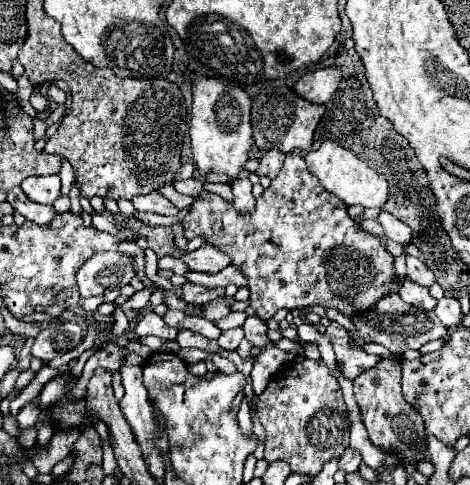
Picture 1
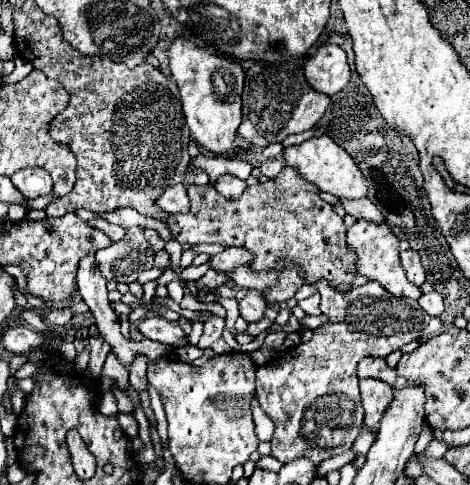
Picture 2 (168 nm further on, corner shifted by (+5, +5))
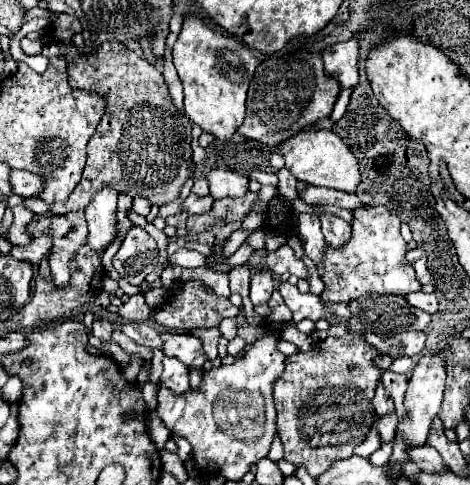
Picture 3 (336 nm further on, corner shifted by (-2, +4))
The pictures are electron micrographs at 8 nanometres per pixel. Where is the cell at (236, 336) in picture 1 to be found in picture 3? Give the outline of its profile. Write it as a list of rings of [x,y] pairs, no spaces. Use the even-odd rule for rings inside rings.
[[[206,328],[206,330],[196,330],[194,332],[200,340],[202,340],[202,346],[204,346],[204,352],[210,360],[216,360],[218,358],[218,340],[220,340],[220,328]]]

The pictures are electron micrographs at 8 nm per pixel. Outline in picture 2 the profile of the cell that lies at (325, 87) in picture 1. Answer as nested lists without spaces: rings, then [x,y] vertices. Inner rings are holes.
[[[327,43],[317,49],[305,63],[305,77],[309,85],[325,95],[335,95],[349,83],[347,55],[339,45]]]

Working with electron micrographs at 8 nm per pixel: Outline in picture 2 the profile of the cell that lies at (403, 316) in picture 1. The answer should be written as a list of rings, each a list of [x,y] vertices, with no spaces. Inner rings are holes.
[[[325,279],[317,281],[315,287],[319,289],[321,295],[321,311],[329,319],[329,323],[317,327],[313,331],[311,341],[301,343],[299,347],[291,347],[279,353],[279,357],[275,355],[269,363],[257,369],[257,401],[261,409],[275,423],[275,437],[271,439],[271,447],[273,447],[271,455],[283,463],[289,463],[299,457],[307,457],[313,463],[321,463],[329,457],[341,455],[343,451],[351,449],[363,427],[363,405],[359,395],[357,363],[363,357],[385,359],[401,345],[415,341],[431,319],[429,315],[425,315],[425,311],[421,311],[417,301],[393,297],[389,295],[389,291],[385,291],[379,283],[373,281],[357,289],[351,289],[349,293],[333,291],[325,283]]]

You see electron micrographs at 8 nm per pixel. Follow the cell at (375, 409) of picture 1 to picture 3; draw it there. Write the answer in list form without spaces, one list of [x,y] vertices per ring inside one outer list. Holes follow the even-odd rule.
[[[380,384],[376,386],[376,396],[374,396],[372,404],[374,404],[376,416],[386,416],[386,414],[392,414],[392,412],[394,412],[394,404],[392,404],[392,400],[386,396],[386,390],[384,390]]]

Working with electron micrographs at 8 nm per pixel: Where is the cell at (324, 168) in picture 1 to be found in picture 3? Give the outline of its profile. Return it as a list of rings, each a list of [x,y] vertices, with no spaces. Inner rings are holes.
[[[304,130],[292,136],[288,142],[282,142],[278,146],[278,152],[284,156],[290,174],[296,180],[304,180],[306,184],[336,188],[342,192],[356,192],[360,184],[360,170],[354,154],[340,140],[340,136],[330,130]]]

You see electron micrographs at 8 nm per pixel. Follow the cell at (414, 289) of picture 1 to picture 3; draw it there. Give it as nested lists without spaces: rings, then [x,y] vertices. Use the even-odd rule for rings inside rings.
[[[364,206],[354,210],[352,238],[338,250],[324,248],[324,262],[318,268],[326,284],[320,298],[324,302],[350,302],[366,292],[400,294],[420,292],[422,286],[414,276],[414,268],[404,258],[406,240],[400,236],[400,218],[384,206]]]

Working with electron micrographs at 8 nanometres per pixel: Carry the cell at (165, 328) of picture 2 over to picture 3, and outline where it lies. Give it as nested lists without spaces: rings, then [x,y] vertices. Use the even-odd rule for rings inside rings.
[[[162,332],[160,338],[164,342],[164,354],[178,358],[188,368],[202,368],[202,364],[206,362],[202,342],[192,332],[184,332],[184,334]]]

